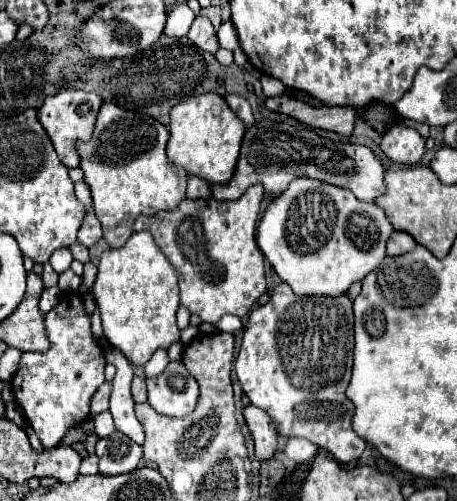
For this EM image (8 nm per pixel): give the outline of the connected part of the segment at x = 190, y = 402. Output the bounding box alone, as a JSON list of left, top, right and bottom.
[147,361,199,417]

